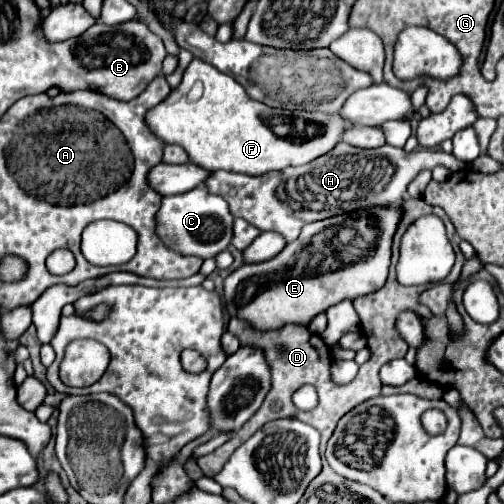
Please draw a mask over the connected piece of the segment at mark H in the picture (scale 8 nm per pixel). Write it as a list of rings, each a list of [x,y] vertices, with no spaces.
[[[338,142],[334,150],[306,166],[288,166],[282,172],[270,172],[262,176],[216,170],[208,174],[202,186],[206,186],[210,194],[226,198],[230,214],[234,214],[234,218],[242,218],[252,226],[258,226],[260,232],[278,230],[278,234],[282,234],[286,242],[292,242],[308,222],[348,214],[360,208],[386,208],[398,204],[404,198],[408,184],[422,170],[434,170],[436,166],[458,172],[466,168],[466,162],[460,162],[458,158],[454,158],[454,154],[446,154],[442,150],[404,152],[402,148],[394,148],[388,144],[374,150],[362,150],[346,142]]]

